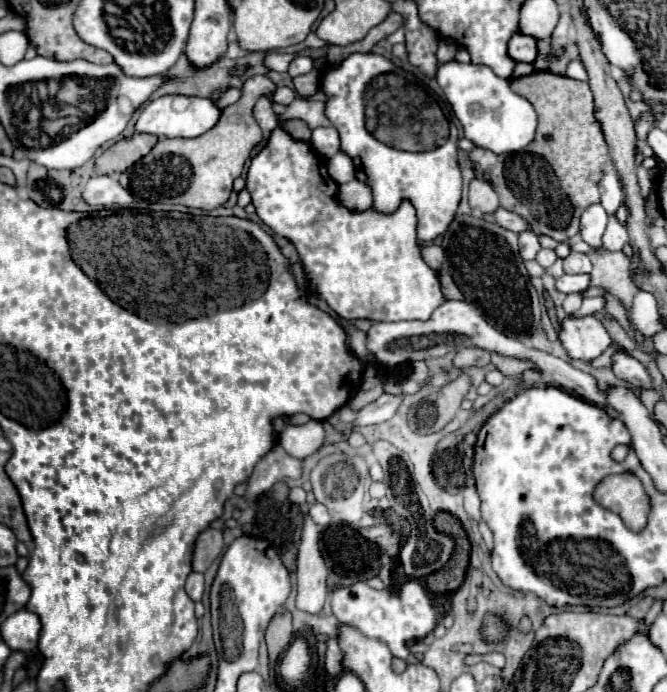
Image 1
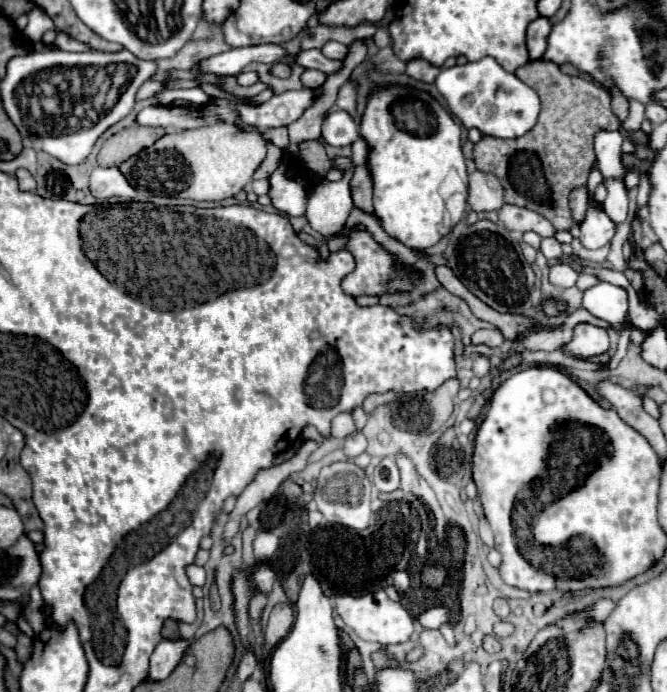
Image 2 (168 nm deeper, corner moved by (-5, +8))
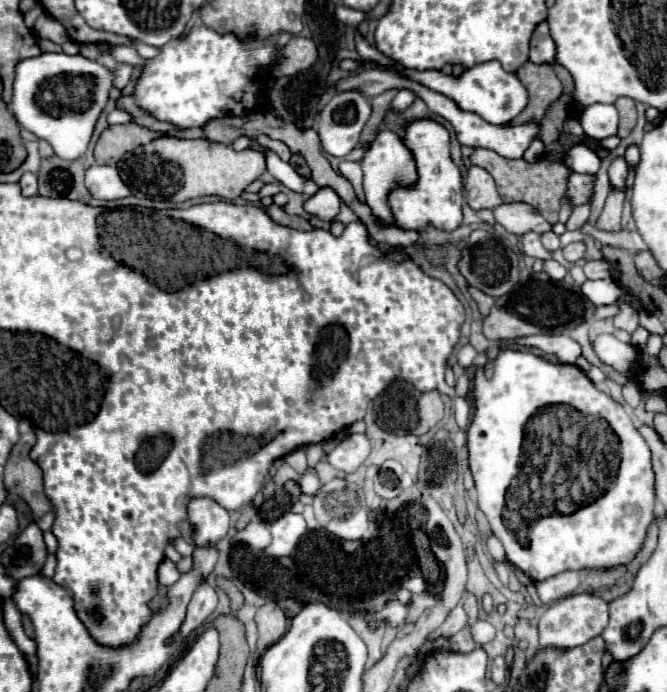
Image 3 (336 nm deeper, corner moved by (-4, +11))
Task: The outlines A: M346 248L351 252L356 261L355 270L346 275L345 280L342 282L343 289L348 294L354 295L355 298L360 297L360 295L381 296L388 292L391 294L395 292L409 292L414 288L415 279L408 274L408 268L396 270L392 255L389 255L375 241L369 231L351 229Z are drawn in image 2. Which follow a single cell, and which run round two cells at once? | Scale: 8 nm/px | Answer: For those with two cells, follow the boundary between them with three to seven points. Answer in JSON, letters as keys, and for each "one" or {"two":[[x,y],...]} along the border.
{"A":"one"}

